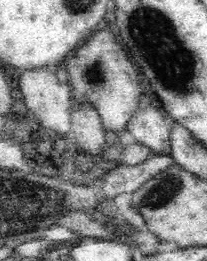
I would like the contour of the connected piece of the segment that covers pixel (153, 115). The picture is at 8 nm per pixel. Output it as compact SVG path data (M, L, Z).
M154 105L136 106L126 120L125 131L130 132L136 141L144 142L153 152L170 152L169 121L170 118Z

